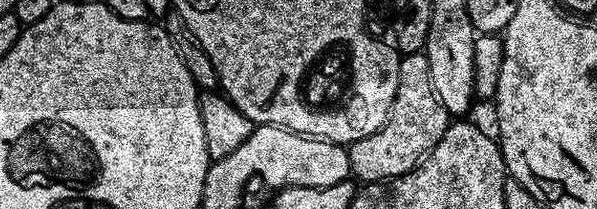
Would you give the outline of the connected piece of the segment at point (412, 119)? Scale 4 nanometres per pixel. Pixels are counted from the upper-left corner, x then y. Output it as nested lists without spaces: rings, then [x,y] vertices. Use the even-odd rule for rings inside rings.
[[[424,51],[404,53],[399,62],[399,90],[395,90],[395,102],[391,106],[387,122],[375,134],[367,138],[359,138],[359,142],[348,145],[350,173],[365,184],[388,182],[397,176],[407,174],[429,155],[429,151],[436,146],[439,138],[443,138],[443,134],[449,129],[450,123],[449,111],[445,109],[443,102],[433,89],[431,66],[427,62]]]

